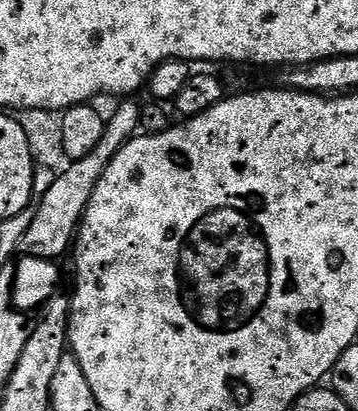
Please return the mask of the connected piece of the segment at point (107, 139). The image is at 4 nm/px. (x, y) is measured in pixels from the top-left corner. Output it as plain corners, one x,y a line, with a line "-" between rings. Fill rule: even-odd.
127,98
120,101
119,111
111,121
105,125
103,139
97,148
83,158
74,162
68,172
63,175
55,176
49,188
44,192
41,200
38,199
34,209
31,227
18,243
18,249
26,255
33,255
36,258
57,260
60,254
70,253
76,232
80,225
80,220
89,206
90,198
98,186
99,180
111,160
115,158
115,153
134,137
140,129
141,111
140,104
133,102
134,99

